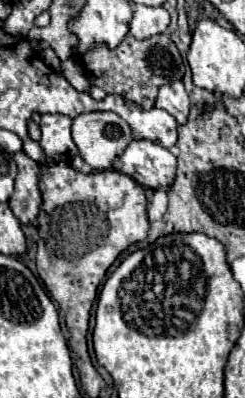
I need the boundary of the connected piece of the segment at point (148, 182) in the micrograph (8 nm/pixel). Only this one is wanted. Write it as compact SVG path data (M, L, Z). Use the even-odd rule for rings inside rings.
M133 139L127 149L115 157L113 169L129 175L141 187L151 191L169 191L175 181L177 159L159 143L149 139Z

